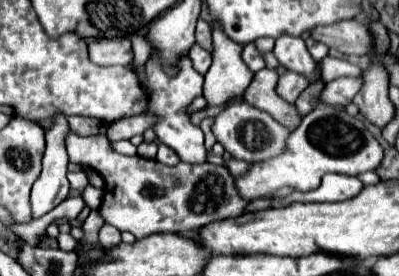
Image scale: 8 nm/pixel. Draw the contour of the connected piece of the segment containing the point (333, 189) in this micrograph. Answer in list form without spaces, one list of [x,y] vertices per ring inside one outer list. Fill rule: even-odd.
[[[327,173],[317,189],[307,193],[291,193],[285,199],[275,199],[273,207],[283,207],[293,201],[347,201],[355,197],[363,189],[363,183],[357,177]]]

